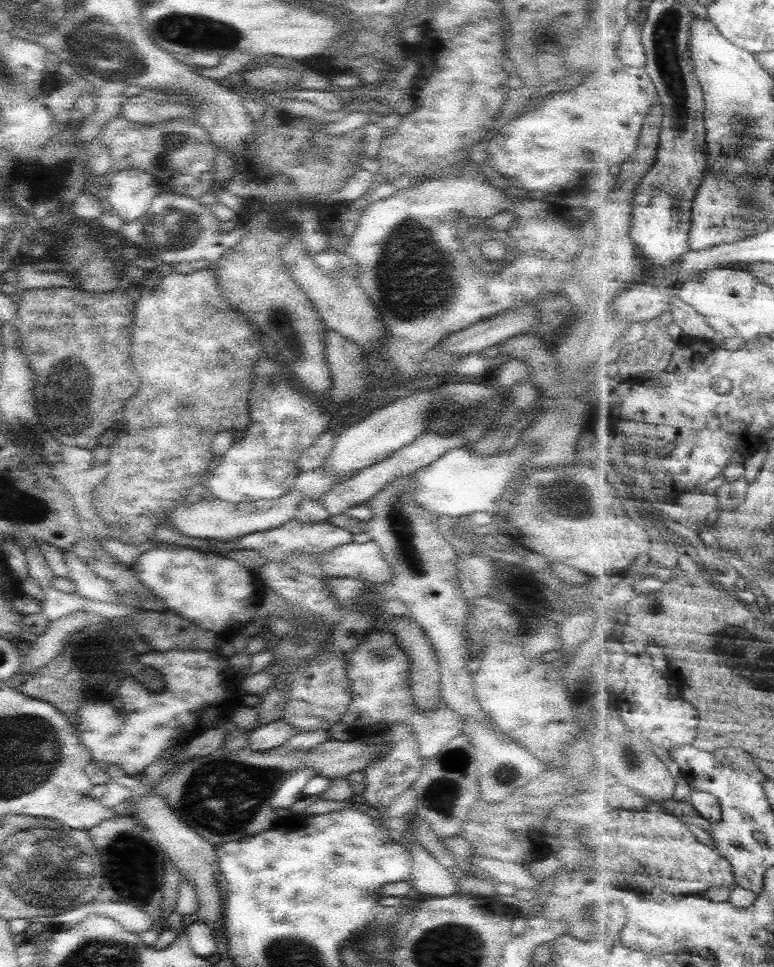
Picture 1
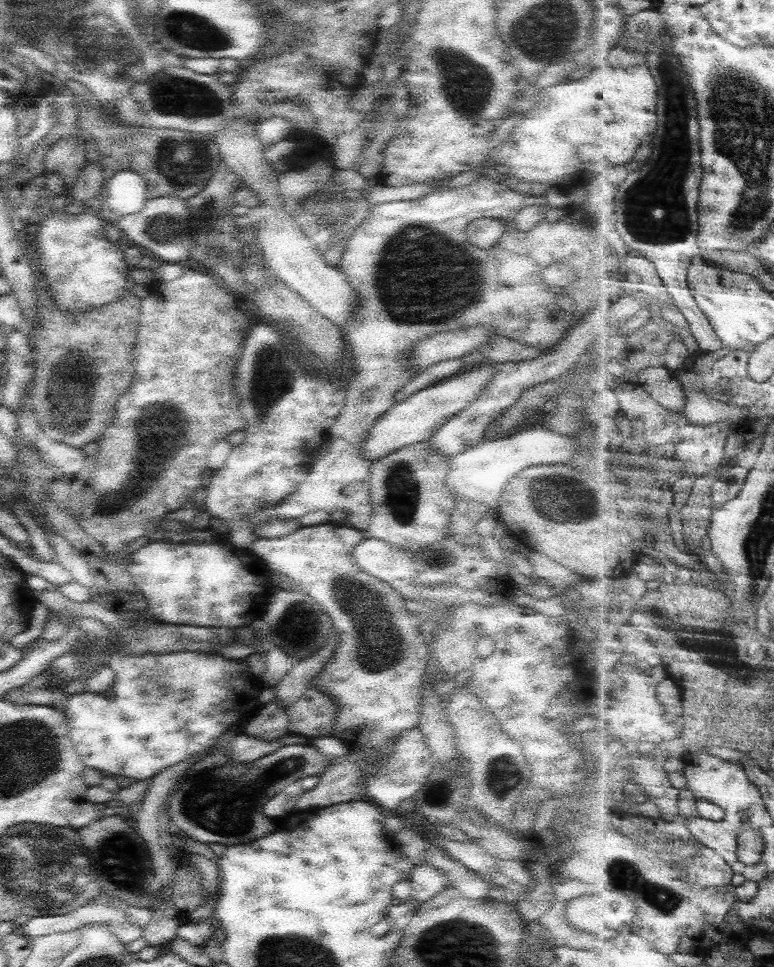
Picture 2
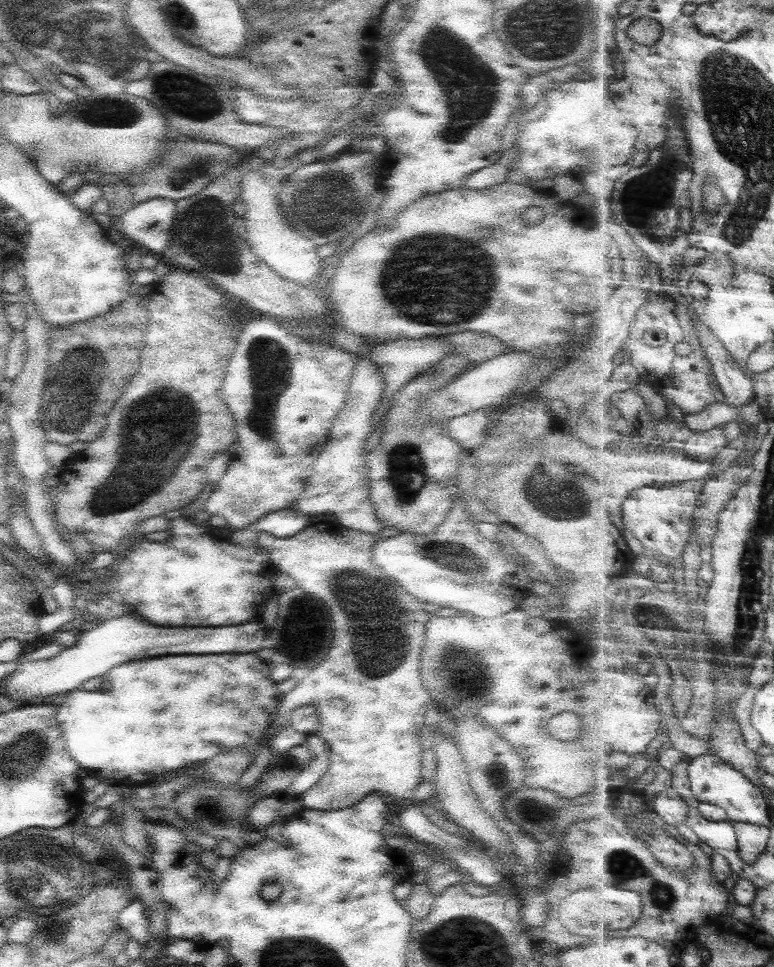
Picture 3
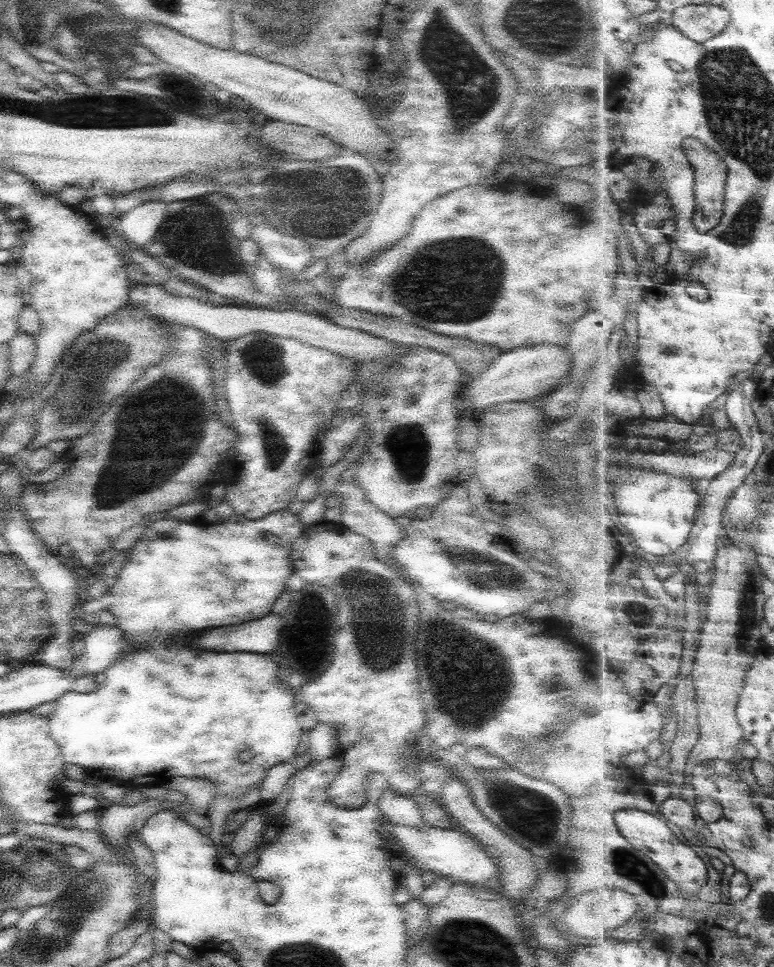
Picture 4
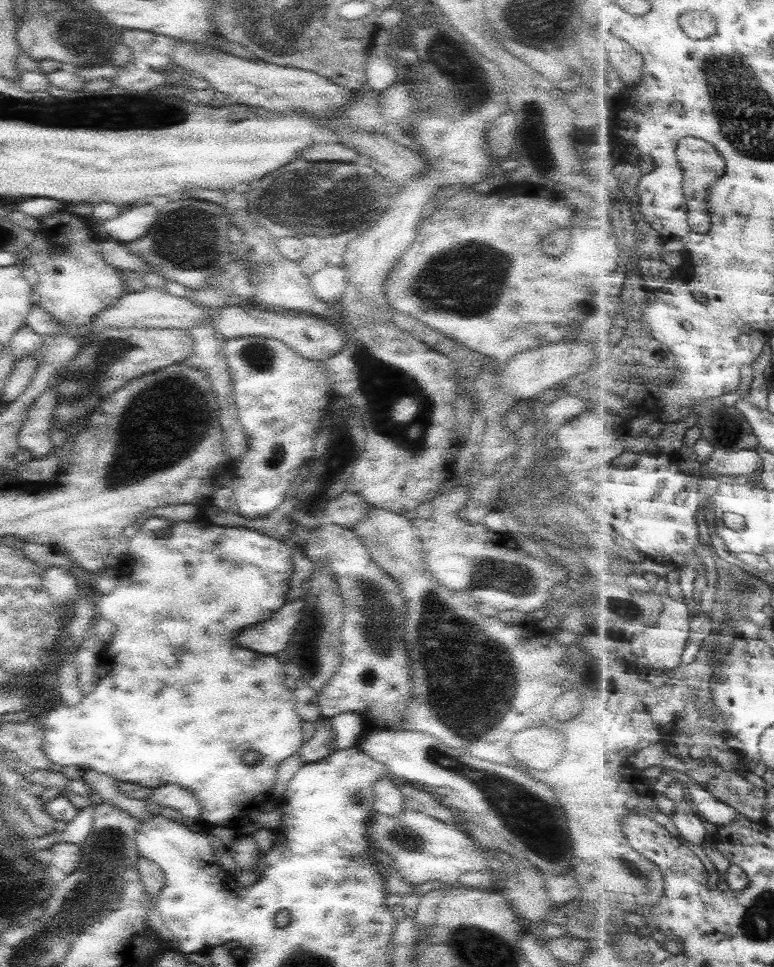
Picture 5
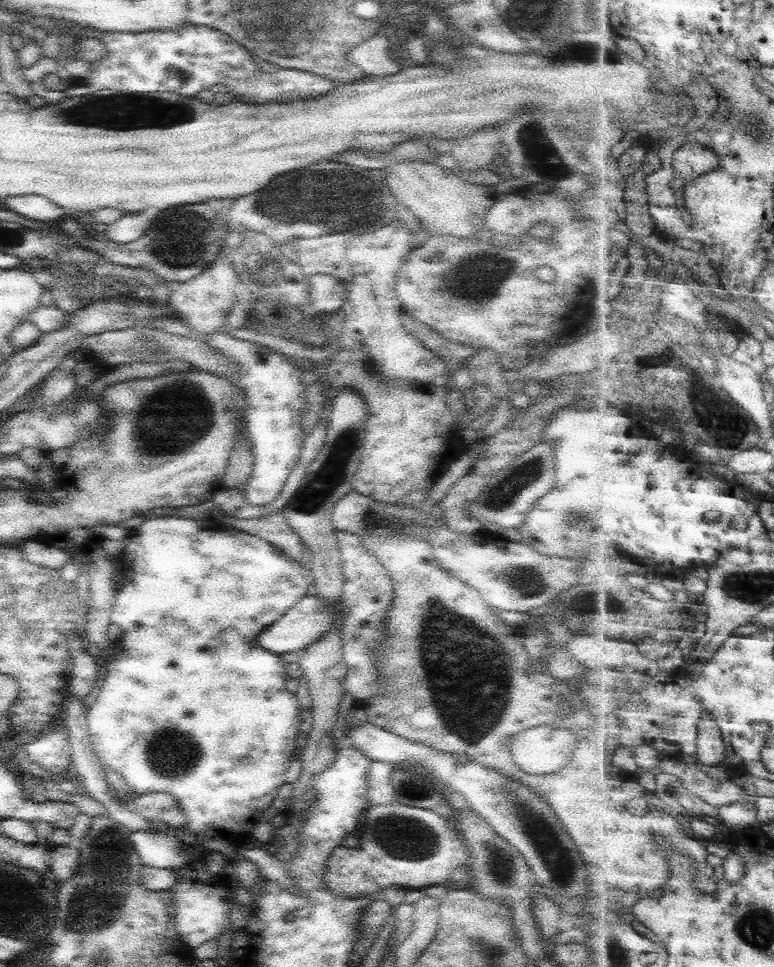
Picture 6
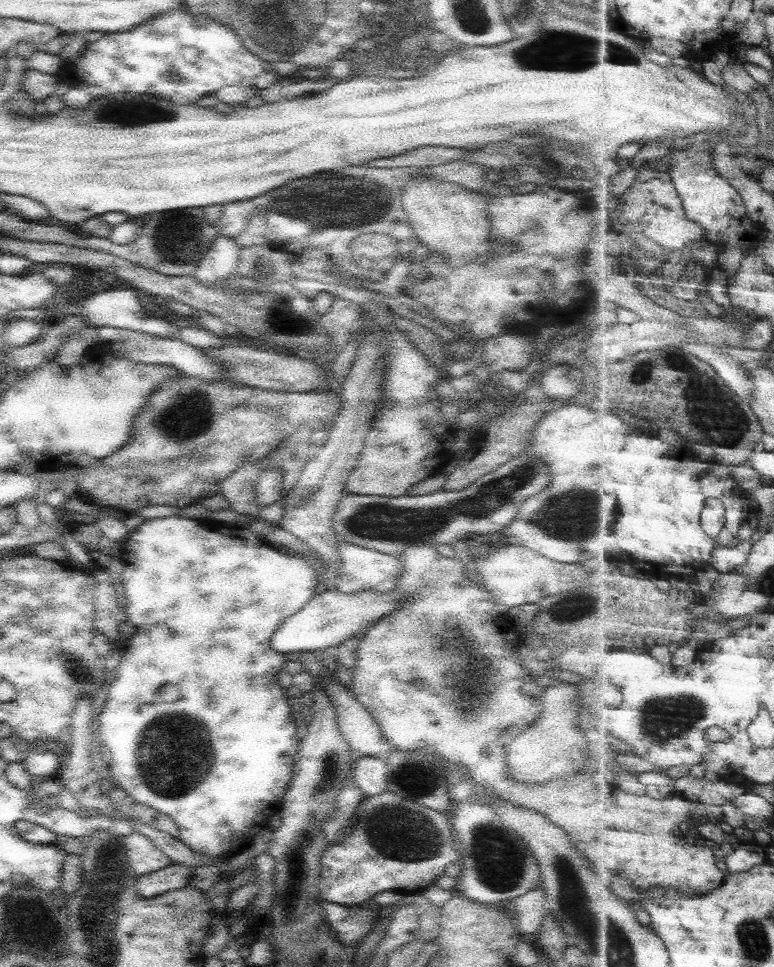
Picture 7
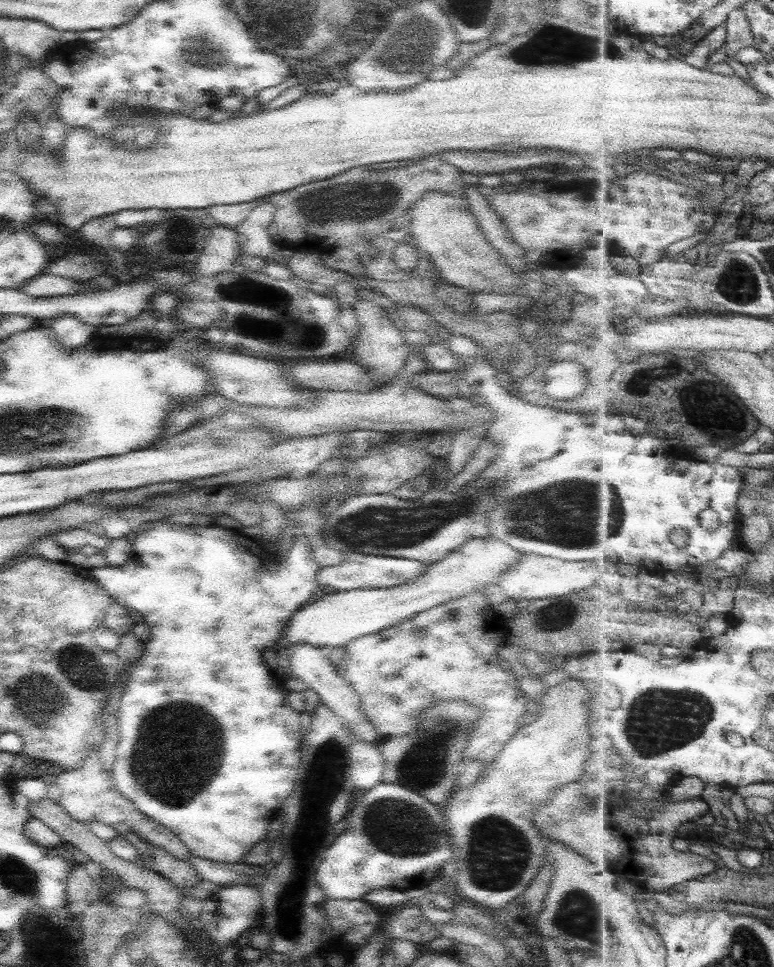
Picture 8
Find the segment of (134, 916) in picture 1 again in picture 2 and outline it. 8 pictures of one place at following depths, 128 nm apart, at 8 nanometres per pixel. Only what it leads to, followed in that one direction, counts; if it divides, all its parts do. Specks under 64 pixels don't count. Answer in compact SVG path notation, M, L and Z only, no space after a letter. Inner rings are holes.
M89 902L67 913L57 913L61 916L30 917L18 926L16 931L26 938L35 938L58 932L78 929L85 924L106 924L118 939L124 944L142 937L143 928L127 922L124 905L95 904Z

